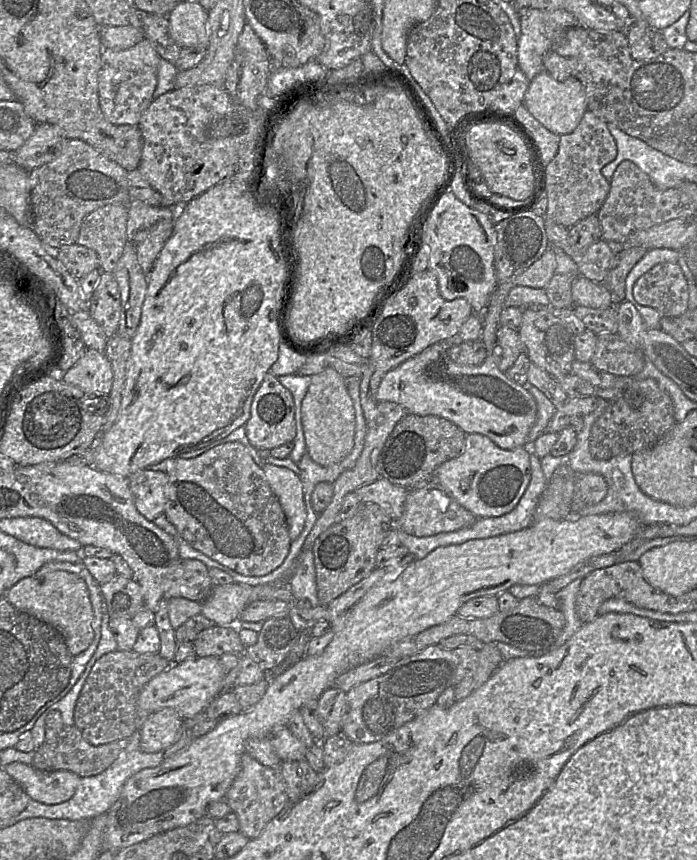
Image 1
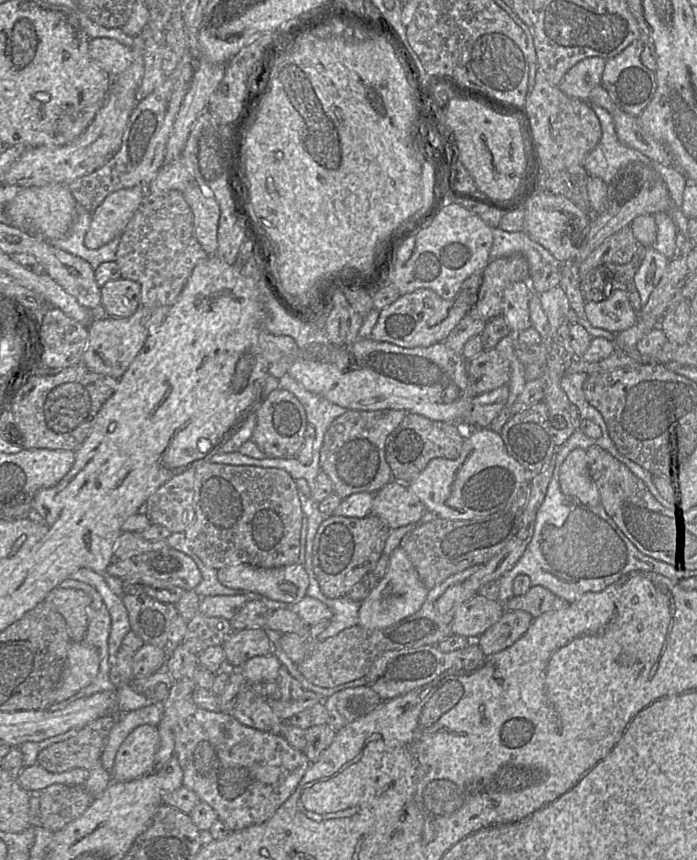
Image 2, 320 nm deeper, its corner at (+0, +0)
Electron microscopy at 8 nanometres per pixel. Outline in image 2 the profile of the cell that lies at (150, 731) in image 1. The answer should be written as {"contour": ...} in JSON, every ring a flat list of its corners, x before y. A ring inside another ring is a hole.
{"contour":[[141,725,123,741,111,770,112,782,128,782,153,771,159,747,158,728]]}

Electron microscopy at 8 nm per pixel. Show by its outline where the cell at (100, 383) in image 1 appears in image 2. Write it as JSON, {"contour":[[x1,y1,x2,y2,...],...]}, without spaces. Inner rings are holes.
{"contour":[[139,306,129,318,97,315,88,325,87,346,83,353,82,364,90,371,120,379,143,347,148,334,168,314,170,306]]}

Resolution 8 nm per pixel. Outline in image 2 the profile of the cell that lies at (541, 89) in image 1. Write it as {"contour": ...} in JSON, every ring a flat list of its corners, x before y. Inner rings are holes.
{"contour":[[601,57,585,58,567,71,558,87,570,97,589,101,591,91,602,82,605,64]]}

